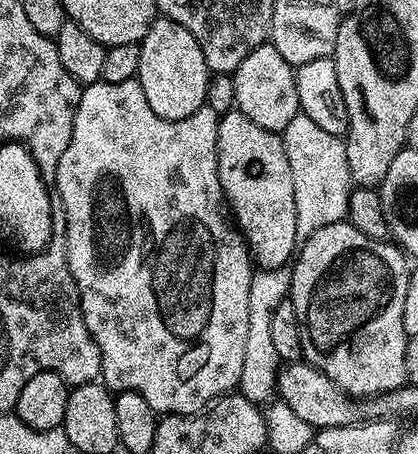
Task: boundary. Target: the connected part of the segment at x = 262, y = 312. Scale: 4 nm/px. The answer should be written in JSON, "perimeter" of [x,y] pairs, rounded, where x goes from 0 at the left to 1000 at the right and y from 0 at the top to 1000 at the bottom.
{"perimeter":[[[687,593],[622,595],[605,601],[598,626],[598,722],[589,731],[589,784],[579,784],[579,828],[569,863],[589,881],[632,890],[641,874],[663,866],[660,837],[675,800],[665,767],[656,767],[651,747],[651,707],[656,678],[691,654],[699,637],[699,606]]]}

